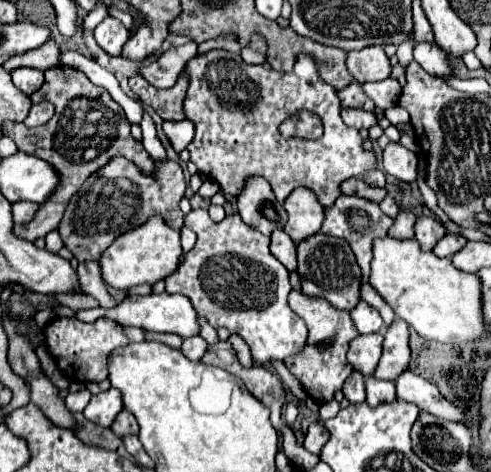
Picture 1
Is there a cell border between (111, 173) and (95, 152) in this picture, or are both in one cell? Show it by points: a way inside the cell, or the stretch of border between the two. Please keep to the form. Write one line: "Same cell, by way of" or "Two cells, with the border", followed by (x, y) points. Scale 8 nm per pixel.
Two cells, with the border (84, 183), (91, 175), (94, 175), (95, 171), (103, 168), (105, 163), (110, 162), (112, 158), (123, 156), (136, 164), (138, 168)

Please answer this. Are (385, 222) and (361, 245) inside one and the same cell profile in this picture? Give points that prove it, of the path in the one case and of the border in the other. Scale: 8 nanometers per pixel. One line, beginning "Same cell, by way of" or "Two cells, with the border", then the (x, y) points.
Same cell, by way of (371, 231)

